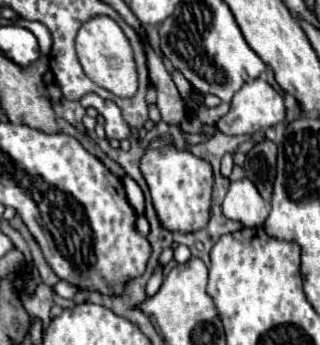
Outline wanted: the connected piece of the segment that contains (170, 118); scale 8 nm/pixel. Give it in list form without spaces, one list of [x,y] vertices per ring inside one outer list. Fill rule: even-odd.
[[[148,50],[146,58],[148,58],[150,80],[156,84],[156,90],[158,90],[156,106],[160,110],[162,120],[166,124],[180,124],[184,118],[184,102],[178,94],[176,84],[172,82],[170,74],[166,72],[166,66],[162,64],[162,60],[152,50]]]

